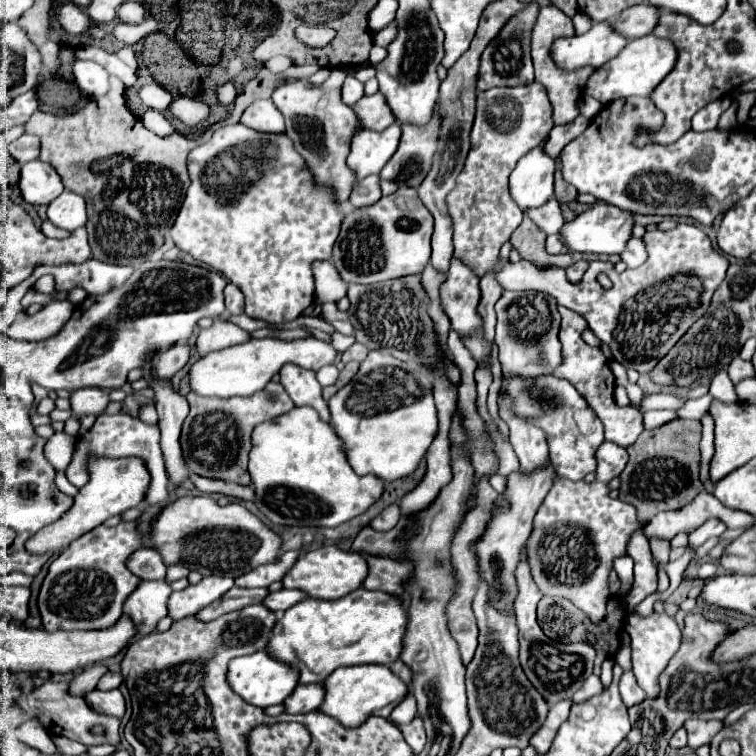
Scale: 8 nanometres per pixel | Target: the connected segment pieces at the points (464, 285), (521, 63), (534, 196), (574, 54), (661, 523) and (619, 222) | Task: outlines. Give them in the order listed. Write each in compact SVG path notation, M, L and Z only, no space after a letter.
M452 257L450 261L450 269L446 279L440 285L440 303L444 305L444 313L450 319L450 325L456 333L460 333L464 345L468 347L468 351L472 353L472 357L478 361L480 367L484 365L492 365L490 363L490 353L492 353L492 343L486 341L484 337L484 329L482 329L482 319L478 315L478 303L480 303L480 287L478 287L478 275L474 271L468 269L468 265L464 261L460 261L458 257Z
M530 1L522 13L516 13L506 21L502 27L502 33L490 45L484 49L480 57L480 71L478 71L478 81L476 81L476 91L486 91L492 87L514 87L514 85L524 85L534 81L534 67L530 59L530 33L534 27L534 21L538 17L540 5L536 1Z
M542 145L532 149L528 155L524 155L520 159L518 167L510 175L510 197L522 209L522 213L526 213L528 209L542 207L546 201L552 199L552 195L554 195L554 169L556 169L554 159L542 151Z
M608 21L594 23L592 29L584 35L570 39L556 39L552 57L562 69L576 69L584 65L600 67L606 61L614 59L628 45L628 37L622 37Z
M702 491L692 503L688 503L682 511L666 511L666 513L658 513L646 527L644 527L644 535L654 535L654 537L662 537L662 539L672 539L676 533L680 531L694 531L698 529L706 519L718 517L722 519L728 529L738 529L738 527L746 527L754 521L752 515L744 513L744 511L736 511L736 509L728 509L726 505L722 505L714 495L708 495L706 491Z
M596 203L588 211L580 213L576 219L566 221L562 231L564 243L572 251L580 253L598 253L598 255L620 255L626 249L628 239L632 237L632 227L634 227L634 215L626 213L624 209L618 209L608 203Z

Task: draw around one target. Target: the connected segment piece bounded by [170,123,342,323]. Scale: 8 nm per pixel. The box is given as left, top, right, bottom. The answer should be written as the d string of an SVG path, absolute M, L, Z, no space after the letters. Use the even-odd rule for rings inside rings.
M240 123L220 127L208 143L196 147L188 155L188 171L192 183L180 207L178 219L170 231L176 247L184 253L190 253L198 261L204 261L208 267L222 273L230 283L238 285L242 293L246 293L248 317L266 323L294 321L314 301L312 263L316 259L332 257L332 245L340 233L342 213L338 205L334 205L334 191L312 181L304 161L296 155L288 135L264 135ZM234 149L242 155L248 155L248 149L262 151L262 161L258 163L260 177L258 181L244 185L240 193L234 193L234 197L220 199L204 183L204 169L206 163L216 159L220 153L230 153Z

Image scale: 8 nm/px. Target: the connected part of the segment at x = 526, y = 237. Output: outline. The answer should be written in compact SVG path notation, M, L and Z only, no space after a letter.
M524 217L524 221L520 223L520 227L512 233L510 243L512 247L520 253L522 259L532 261L536 265L548 267L548 265L556 265L556 267L570 267L576 257L566 253L566 255L548 255L545 249L546 234L540 231L528 217Z

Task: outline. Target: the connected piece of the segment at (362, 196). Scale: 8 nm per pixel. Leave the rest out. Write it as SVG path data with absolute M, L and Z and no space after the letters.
M370 175L364 177L362 181L354 183L354 191L350 195L350 203L354 207L364 207L364 205L372 205L382 197L380 193L380 177L378 175Z

